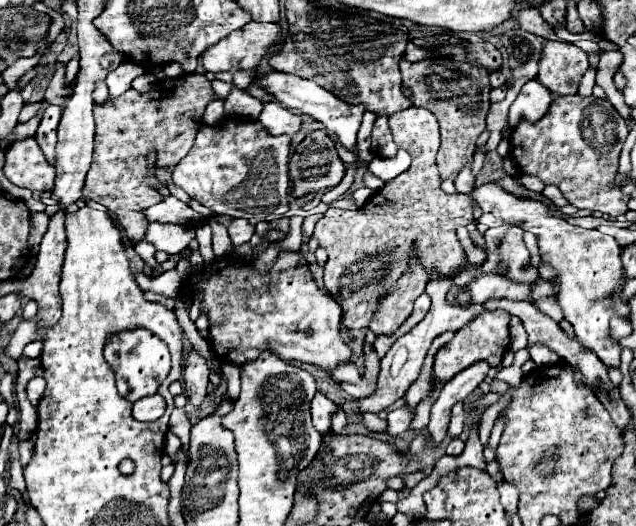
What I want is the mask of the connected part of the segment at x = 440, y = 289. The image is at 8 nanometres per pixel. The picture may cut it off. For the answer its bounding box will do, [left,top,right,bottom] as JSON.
[357,274,483,414]

